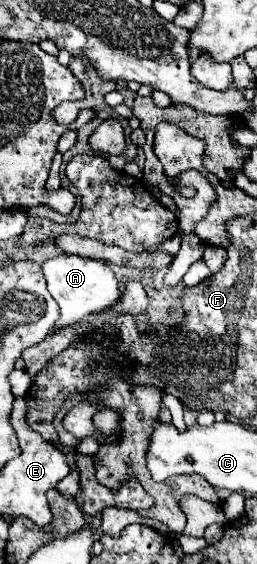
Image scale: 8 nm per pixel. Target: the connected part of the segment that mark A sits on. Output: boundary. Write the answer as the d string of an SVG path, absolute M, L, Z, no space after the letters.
M60 255L54 259L46 259L42 269L48 281L48 291L60 307L60 317L50 329L50 333L58 333L66 327L72 327L74 323L86 319L88 315L104 313L122 299L122 287L118 285L110 265L104 261L86 259L80 255Z

